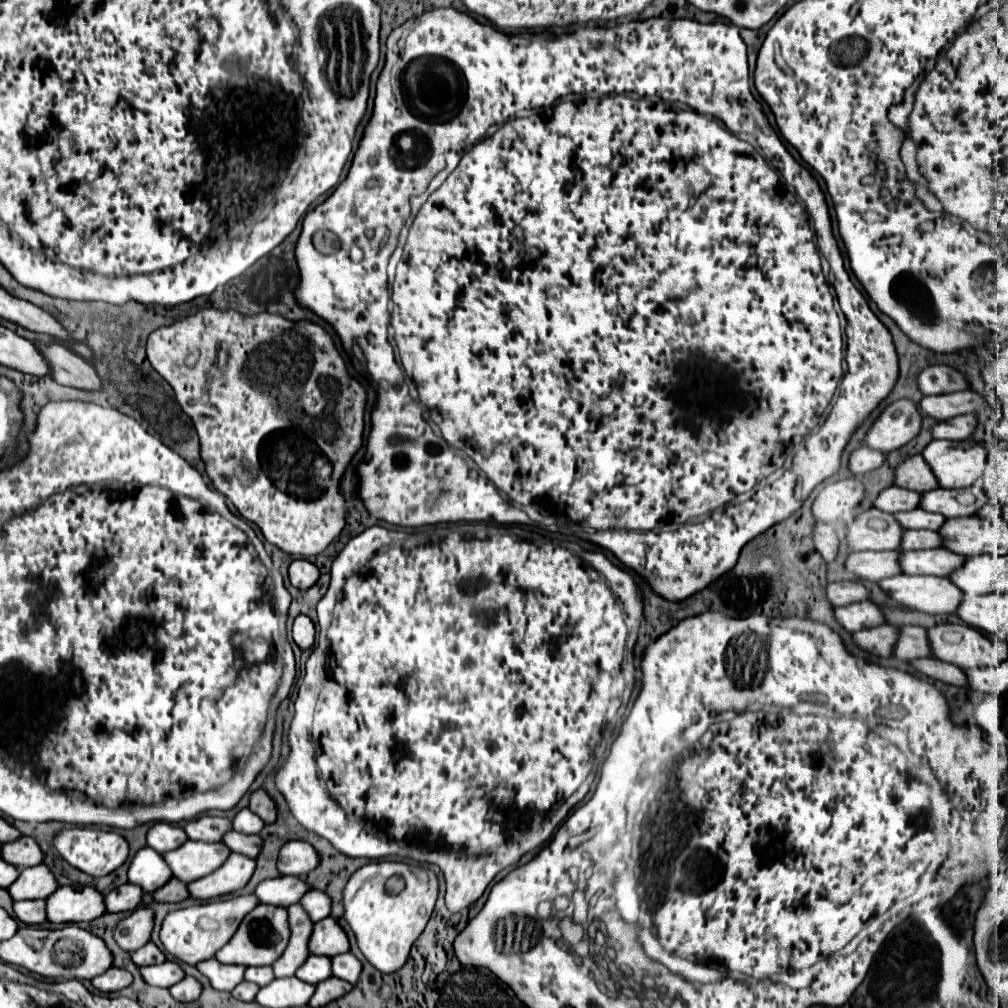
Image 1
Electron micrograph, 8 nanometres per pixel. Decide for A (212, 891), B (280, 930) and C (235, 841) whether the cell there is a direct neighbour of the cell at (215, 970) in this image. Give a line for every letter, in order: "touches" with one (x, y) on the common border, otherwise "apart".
A: apart
B: touches (229, 964)
C: apart

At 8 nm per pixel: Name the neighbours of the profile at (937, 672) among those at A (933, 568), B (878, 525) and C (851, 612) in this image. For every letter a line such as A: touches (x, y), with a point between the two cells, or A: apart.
A: apart
B: apart
C: apart

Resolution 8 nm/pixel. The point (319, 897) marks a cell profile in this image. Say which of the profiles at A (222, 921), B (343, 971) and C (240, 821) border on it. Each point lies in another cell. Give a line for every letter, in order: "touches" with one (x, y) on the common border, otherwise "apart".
A: apart
B: apart
C: apart

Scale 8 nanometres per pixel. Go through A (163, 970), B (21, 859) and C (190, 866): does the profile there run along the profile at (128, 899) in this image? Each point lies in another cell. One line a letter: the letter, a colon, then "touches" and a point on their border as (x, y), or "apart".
A: apart
B: apart
C: apart

